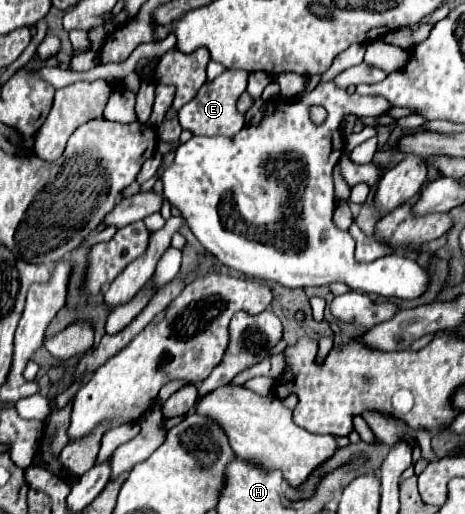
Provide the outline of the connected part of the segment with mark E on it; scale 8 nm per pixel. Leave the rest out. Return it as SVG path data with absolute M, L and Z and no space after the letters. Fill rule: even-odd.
M228 69L228 73L216 77L214 81L208 81L200 93L180 109L178 119L184 129L190 129L194 135L222 135L222 137L234 137L245 126L244 114L240 113L236 107L236 99L246 91L248 85L248 73L244 71L234 71Z

